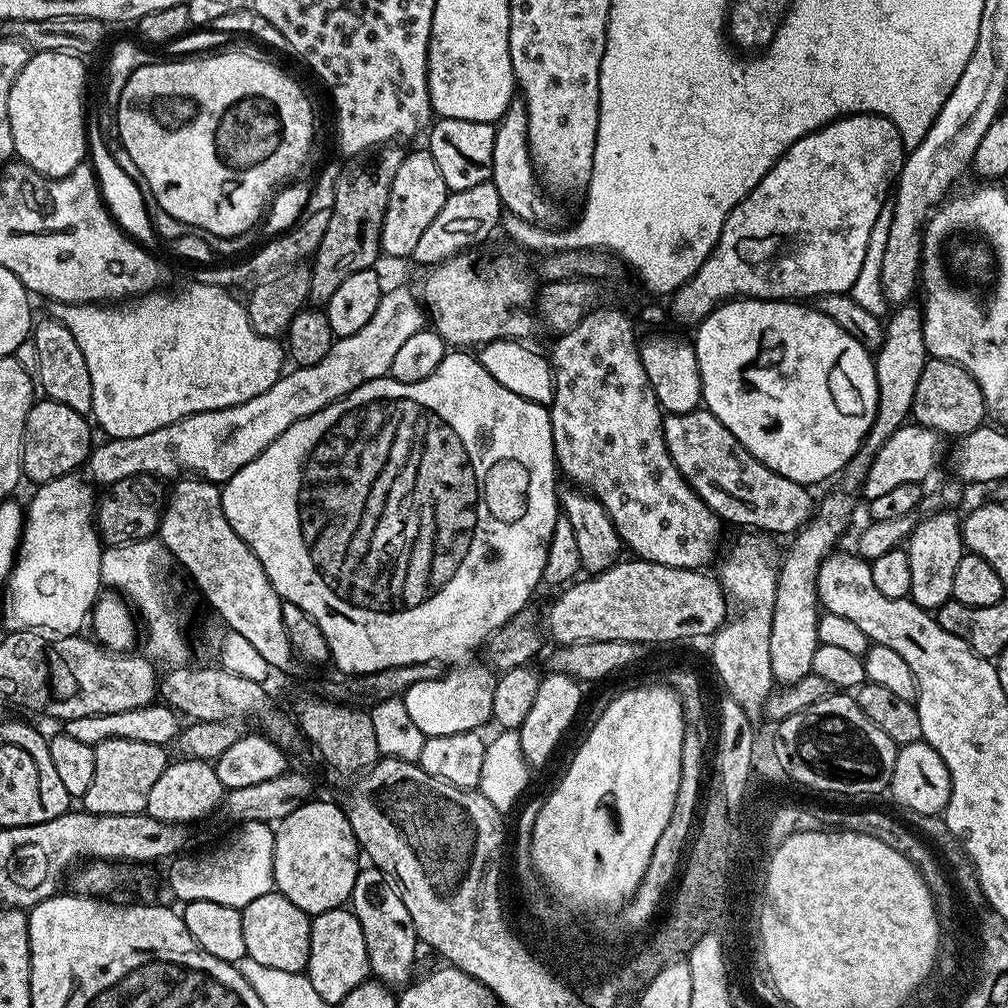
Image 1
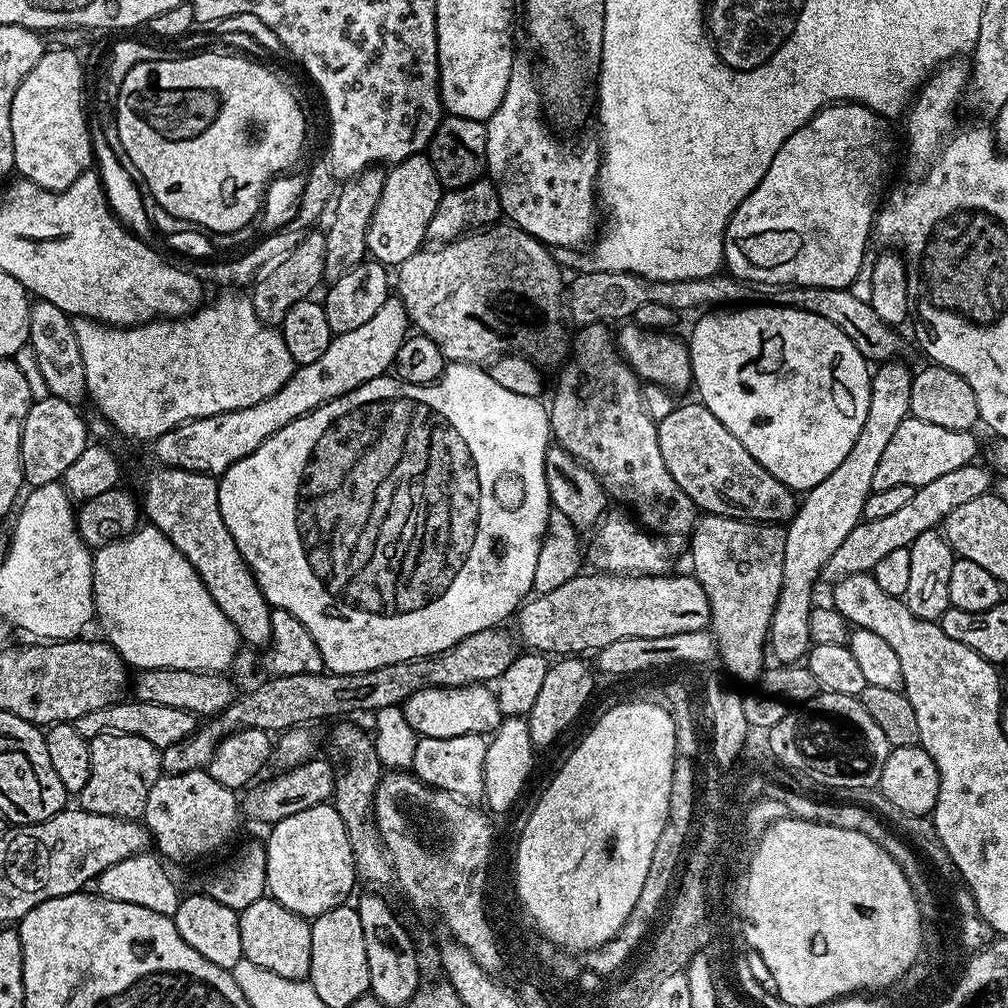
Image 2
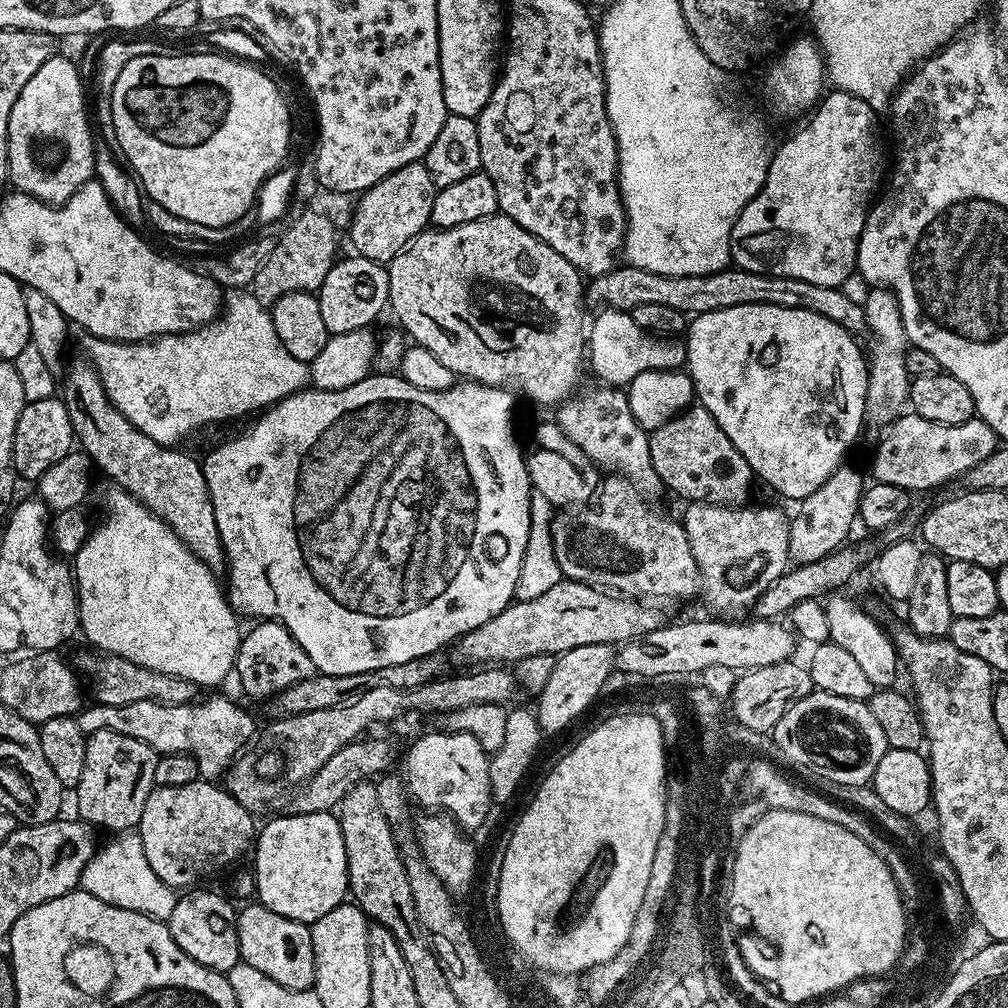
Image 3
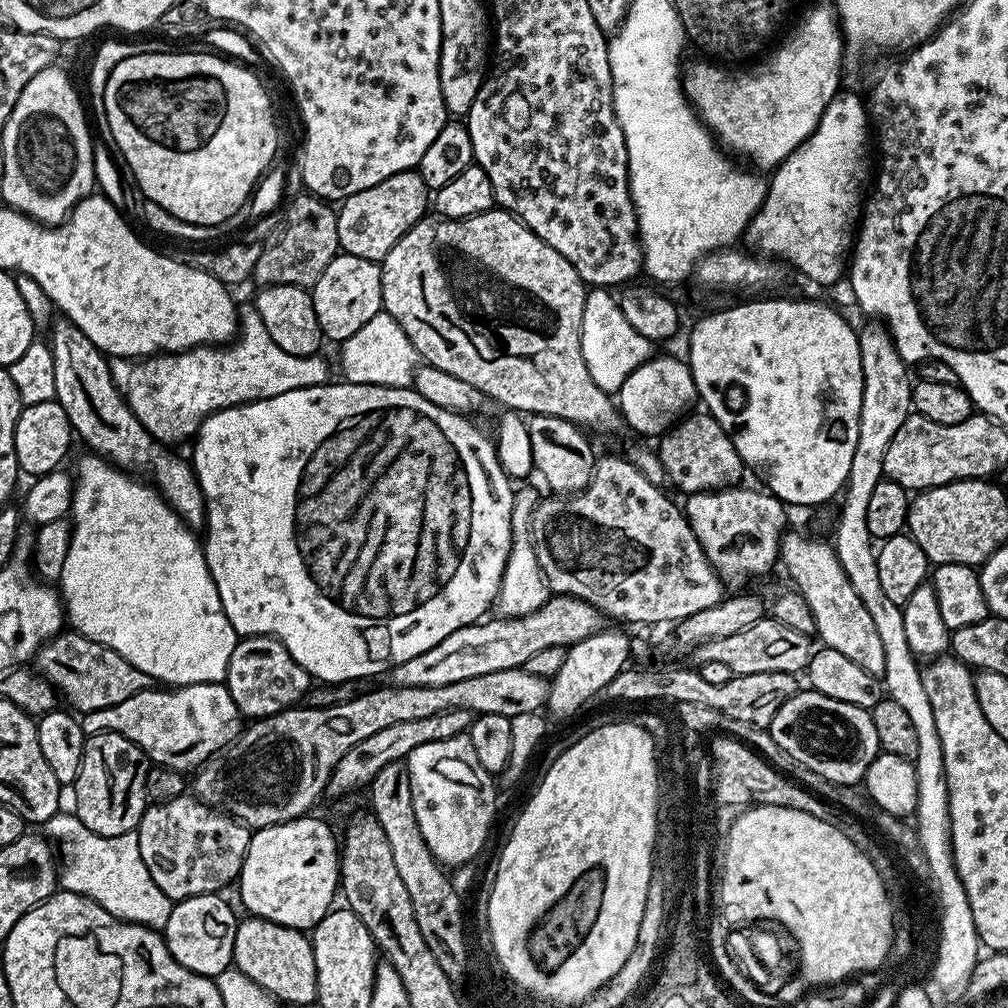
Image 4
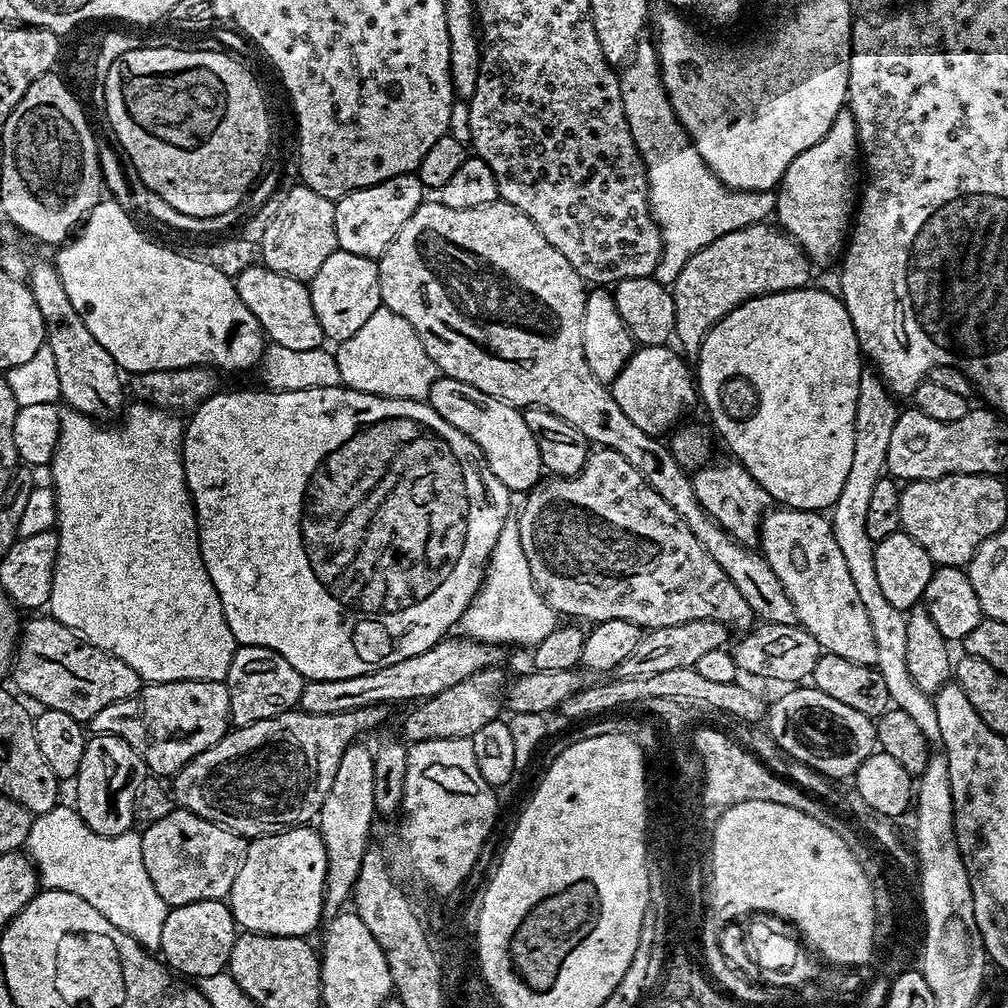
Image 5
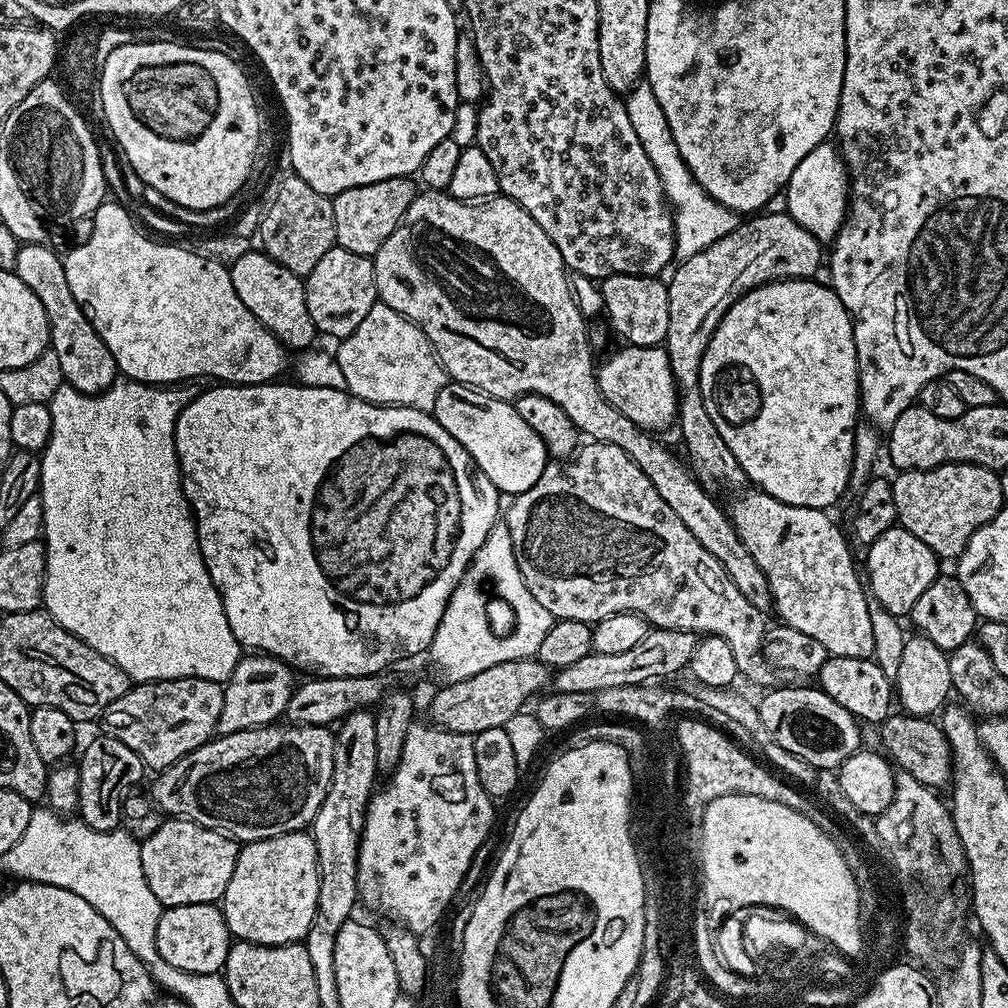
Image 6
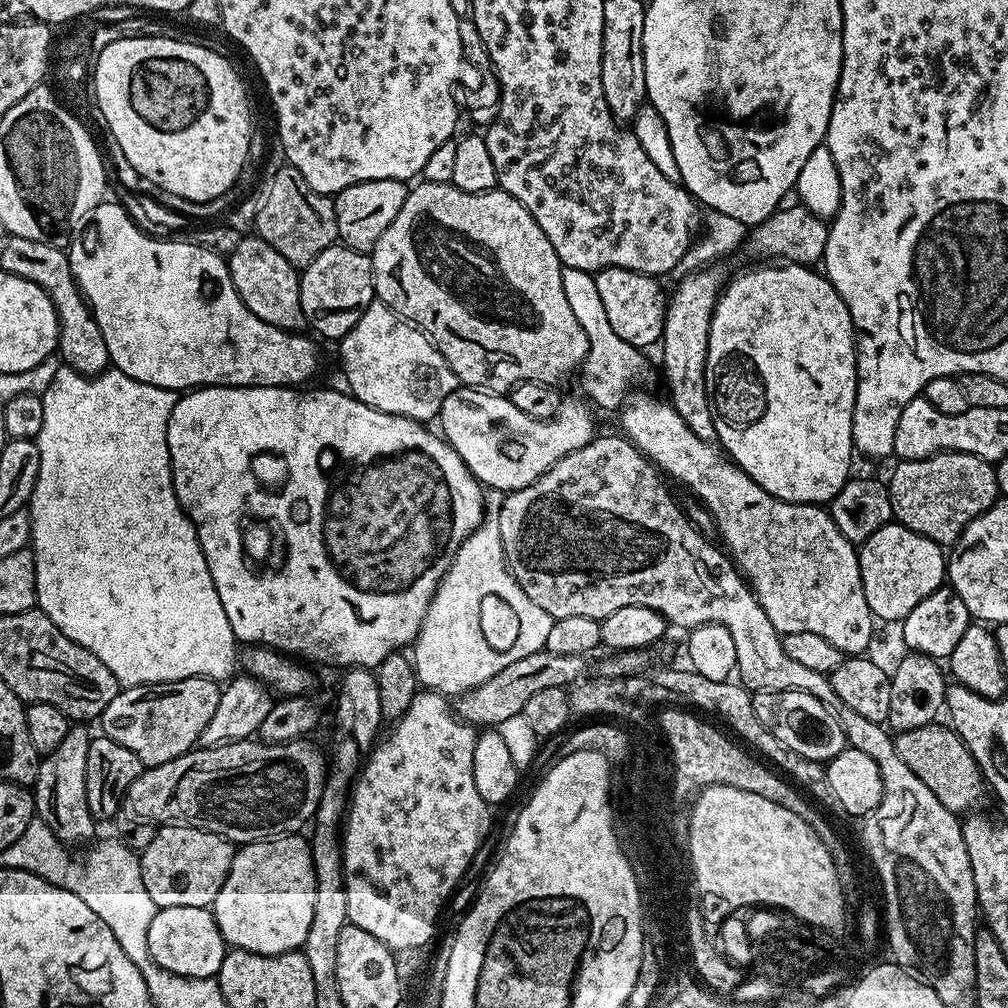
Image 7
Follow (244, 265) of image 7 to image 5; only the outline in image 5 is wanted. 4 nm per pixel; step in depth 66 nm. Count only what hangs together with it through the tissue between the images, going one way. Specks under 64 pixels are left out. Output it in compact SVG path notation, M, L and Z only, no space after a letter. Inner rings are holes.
M253 266L242 270L242 274L235 277L235 282L242 302L246 302L250 314L258 318L260 328L271 343L286 346L286 350L314 350L325 343L318 314L314 314L310 287L305 281L278 274L263 266Z

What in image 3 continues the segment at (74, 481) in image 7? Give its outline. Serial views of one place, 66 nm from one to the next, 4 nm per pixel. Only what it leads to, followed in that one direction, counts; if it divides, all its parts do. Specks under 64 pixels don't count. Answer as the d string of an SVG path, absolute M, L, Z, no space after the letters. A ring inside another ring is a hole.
M112 490L108 496L108 517L100 525L91 529L89 538L74 557L74 583L79 591L80 628L82 636L89 640L93 649L104 654L121 656L138 666L146 666L150 670L158 670L162 674L174 674L178 678L186 678L198 686L204 684L220 684L229 675L233 675L236 667L236 651L240 649L242 627L236 619L234 611L225 589L216 581L217 573L200 561L191 550L170 530L170 526L162 518L158 518L145 504L140 504L131 494L123 490Z

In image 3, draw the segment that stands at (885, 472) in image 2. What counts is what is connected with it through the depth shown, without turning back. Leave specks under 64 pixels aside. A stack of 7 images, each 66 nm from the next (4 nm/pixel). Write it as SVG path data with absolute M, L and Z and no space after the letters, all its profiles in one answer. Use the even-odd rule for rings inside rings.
M901 414L887 425L884 438L880 442L876 458L872 464L871 479L875 482L890 482L890 486L902 486L907 492L919 494L927 488L936 488L947 480L963 477L980 462L986 462L998 447L998 437L986 422L979 418L973 418L961 424L943 424L942 422L930 422L926 418L915 414Z

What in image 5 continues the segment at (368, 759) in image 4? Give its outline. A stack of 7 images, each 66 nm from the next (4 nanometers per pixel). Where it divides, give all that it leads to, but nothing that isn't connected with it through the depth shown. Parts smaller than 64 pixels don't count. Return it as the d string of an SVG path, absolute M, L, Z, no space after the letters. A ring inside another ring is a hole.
M503 667L484 668L478 674L472 674L458 686L450 686L450 690L442 690L442 694L431 696L415 705L416 708L404 720L403 739L409 745L427 740L441 740L442 738L469 739L486 722L497 719L502 712L502 693L506 687L506 675Z

